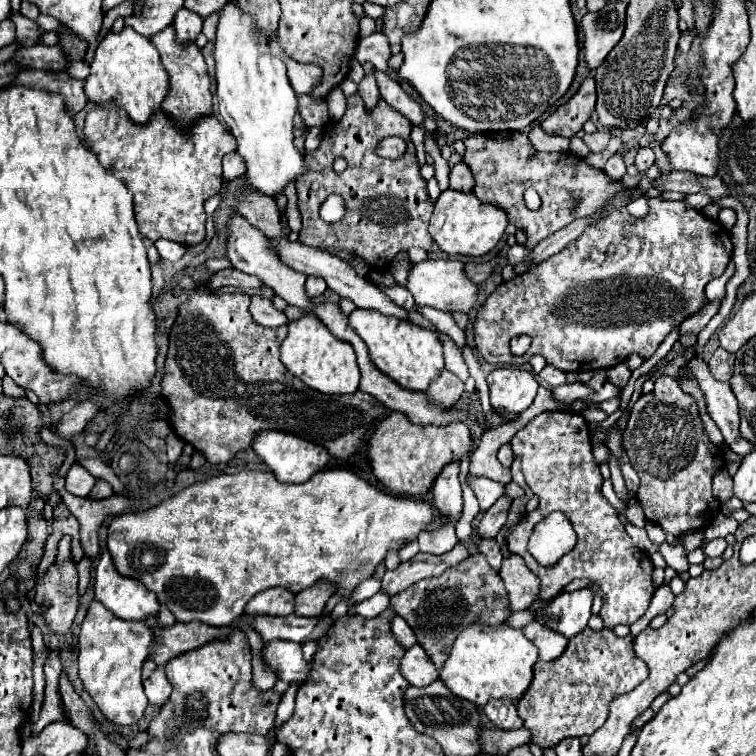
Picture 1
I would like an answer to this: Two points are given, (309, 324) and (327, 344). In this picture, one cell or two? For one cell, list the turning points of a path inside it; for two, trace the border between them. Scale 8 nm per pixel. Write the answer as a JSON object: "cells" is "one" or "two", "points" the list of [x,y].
{"cells":"one","points":[[316,335]]}

